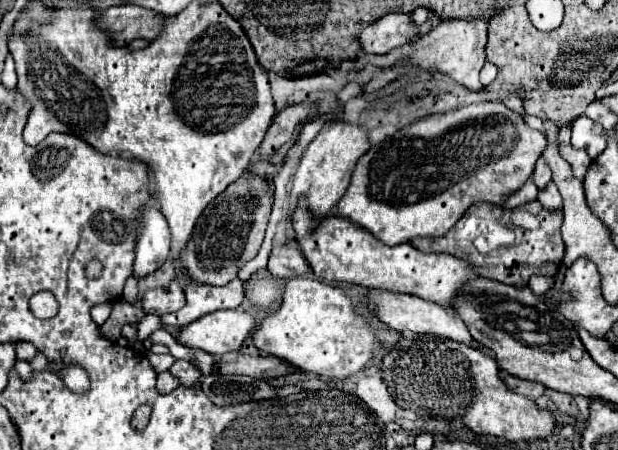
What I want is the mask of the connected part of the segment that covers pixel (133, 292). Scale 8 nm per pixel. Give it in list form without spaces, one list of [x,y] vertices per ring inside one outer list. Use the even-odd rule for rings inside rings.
[[[131,276],[131,278],[129,278],[129,282],[125,284],[125,292],[123,292],[121,300],[123,300],[123,302],[127,302],[127,304],[135,304],[135,302],[137,302],[137,296],[139,296],[137,280]]]

